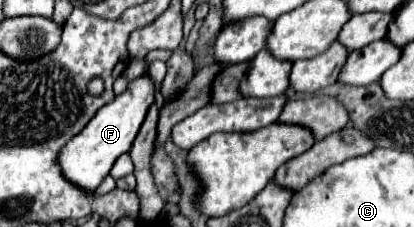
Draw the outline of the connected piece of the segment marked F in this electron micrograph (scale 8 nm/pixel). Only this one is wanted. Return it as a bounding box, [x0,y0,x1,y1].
[58,77,154,191]

